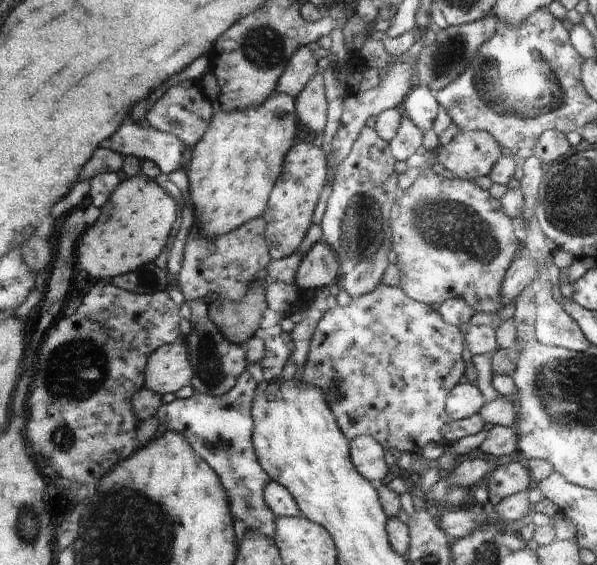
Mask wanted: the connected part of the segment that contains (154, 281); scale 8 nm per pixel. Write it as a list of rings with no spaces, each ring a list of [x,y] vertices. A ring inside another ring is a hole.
[[[161,263],[143,265],[135,273],[115,277],[111,283],[119,285],[123,291],[129,291],[135,295],[155,295],[155,293],[159,293],[171,285],[165,281],[165,269]]]

